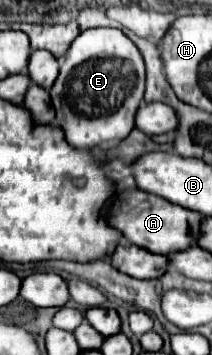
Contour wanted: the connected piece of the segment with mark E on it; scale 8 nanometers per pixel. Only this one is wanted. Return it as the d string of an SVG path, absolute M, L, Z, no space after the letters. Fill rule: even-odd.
M93 28L81 32L51 86L55 124L77 150L93 150L103 142L123 140L133 130L133 116L145 92L145 66L137 46L117 28Z

